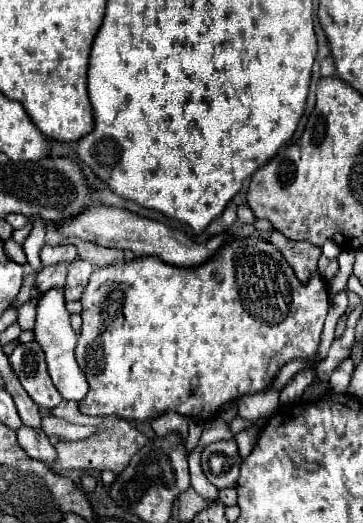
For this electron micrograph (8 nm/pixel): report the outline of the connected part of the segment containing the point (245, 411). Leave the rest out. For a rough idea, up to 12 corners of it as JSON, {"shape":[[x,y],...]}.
{"shape":[[281,391],[245,395],[239,415],[249,421],[269,417],[279,407]]}

